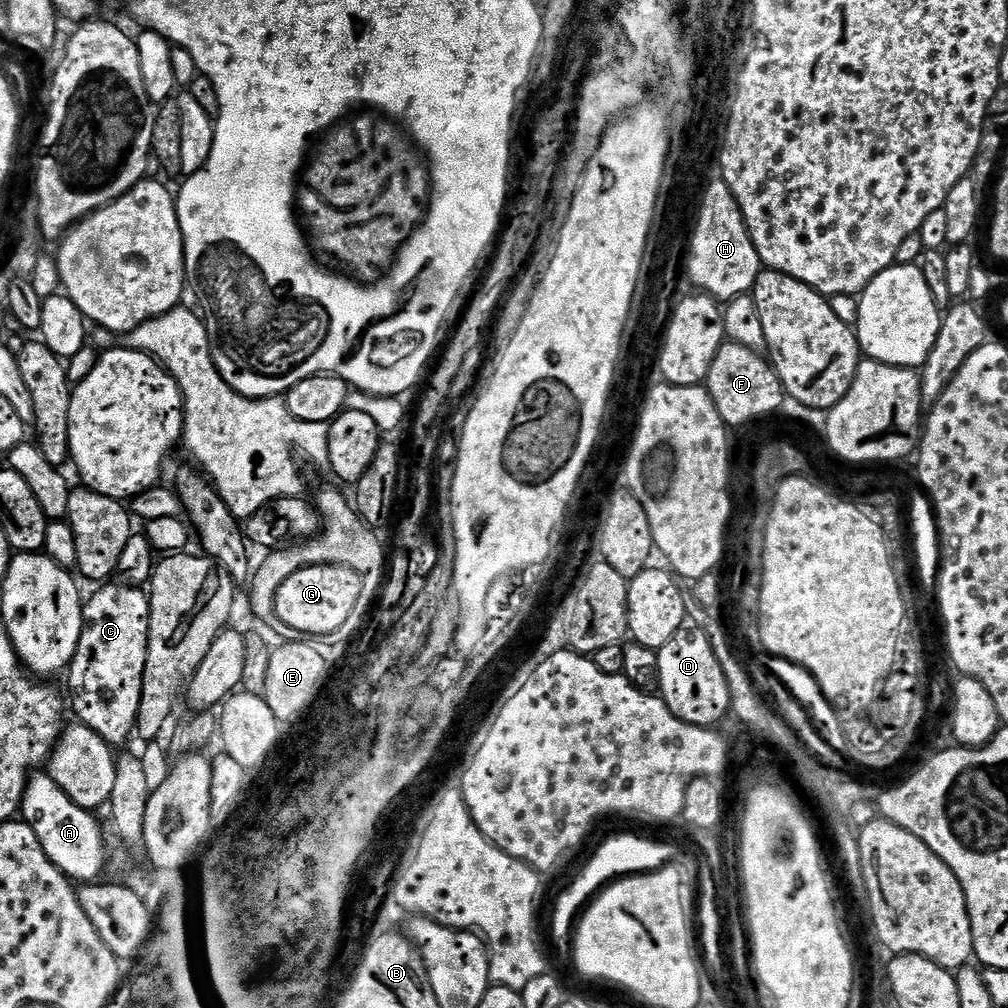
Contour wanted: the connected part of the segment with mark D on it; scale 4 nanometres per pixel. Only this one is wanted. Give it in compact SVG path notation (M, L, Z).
M693 626L680 628L666 646L657 651L659 695L679 720L713 727L729 713L729 685L722 666L704 632Z

